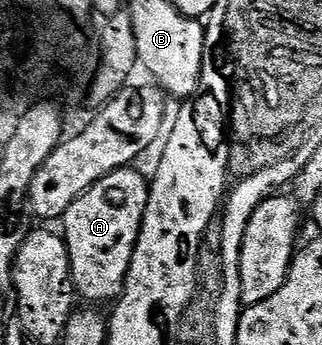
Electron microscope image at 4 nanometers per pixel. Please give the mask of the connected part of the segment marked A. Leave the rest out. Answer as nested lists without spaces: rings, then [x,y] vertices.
[[[136,167],[115,169],[106,175],[94,187],[90,187],[64,212],[62,218],[62,236],[68,244],[68,262],[72,268],[72,283],[77,294],[85,297],[85,302],[100,303],[119,298],[124,292],[124,281],[128,277],[128,268],[136,250],[136,240],[142,227],[144,212],[148,206],[149,178],[143,177]]]

